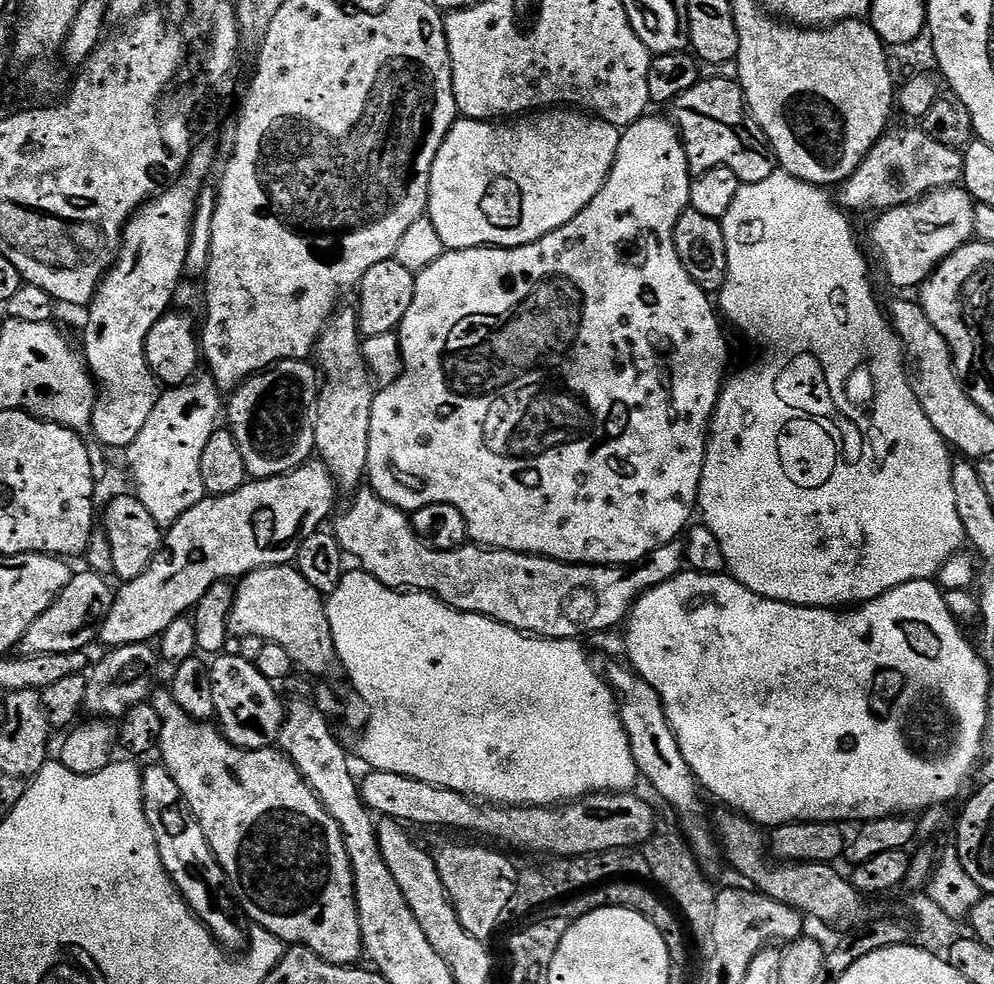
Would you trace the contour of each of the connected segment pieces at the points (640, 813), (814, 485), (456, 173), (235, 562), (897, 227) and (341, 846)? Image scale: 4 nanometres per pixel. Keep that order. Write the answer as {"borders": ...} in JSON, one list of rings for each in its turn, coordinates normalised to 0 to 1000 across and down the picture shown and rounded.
{"borders":[[[[377,783],[367,786],[366,793],[364,789],[361,794],[362,810],[370,824],[379,830],[398,833],[406,839],[420,837],[423,841],[447,840],[480,846],[527,866],[552,866],[550,869],[555,872],[593,870],[595,866],[647,860],[661,845],[655,819],[636,805],[597,805],[586,813],[554,821],[512,821],[505,817],[480,815],[474,809],[438,801],[433,795],[404,787]]],[[[782,173],[775,177],[775,181],[767,181],[767,185],[745,187],[734,213],[730,213],[726,227],[732,277],[722,298],[722,313],[755,345],[765,349],[766,358],[754,374],[746,375],[737,386],[735,383],[724,396],[724,408],[720,410],[720,420],[716,423],[712,456],[708,462],[702,520],[708,523],[705,524],[706,532],[718,539],[722,546],[728,572],[737,589],[772,610],[845,620],[850,616],[871,614],[911,591],[942,587],[947,575],[971,556],[972,548],[963,511],[960,510],[957,489],[959,460],[944,437],[940,437],[936,425],[932,425],[932,417],[924,413],[924,404],[920,404],[913,375],[909,372],[909,351],[905,349],[890,314],[888,317],[881,310],[873,268],[857,237],[854,216],[845,210],[838,196],[836,199],[833,195],[836,194],[824,187],[816,187],[799,181],[794,175]]],[[[540,112],[510,124],[493,122],[460,121],[449,136],[445,148],[441,152],[441,161],[437,161],[437,169],[433,173],[433,189],[431,190],[431,223],[437,226],[437,234],[441,234],[441,242],[445,242],[448,253],[460,256],[470,252],[520,252],[526,248],[535,248],[544,244],[549,238],[569,230],[598,202],[602,193],[610,185],[614,173],[618,169],[618,161],[622,157],[622,144],[625,131],[619,130],[614,124],[605,122],[603,118],[595,117],[587,112]]],[[[320,465],[310,467],[304,474],[300,474],[295,480],[290,480],[287,484],[273,484],[267,488],[257,486],[251,487],[248,492],[244,492],[239,498],[235,498],[235,502],[227,502],[226,504],[206,503],[205,507],[198,513],[192,514],[181,526],[175,529],[168,538],[167,544],[163,549],[163,556],[160,563],[153,568],[151,575],[146,581],[141,583],[139,587],[122,592],[116,599],[113,615],[111,616],[111,624],[107,624],[105,634],[101,637],[99,647],[100,653],[105,653],[106,660],[112,661],[122,659],[123,657],[131,657],[132,654],[148,654],[156,651],[167,640],[167,636],[171,636],[171,632],[175,632],[180,626],[190,625],[196,619],[197,613],[205,607],[211,600],[211,596],[228,590],[229,585],[237,585],[236,587],[244,587],[249,582],[260,579],[261,577],[271,577],[272,575],[280,575],[281,573],[294,573],[298,568],[300,559],[304,555],[304,551],[308,551],[308,547],[312,547],[312,543],[323,540],[327,536],[326,527],[330,523],[335,523],[334,515],[338,512],[338,504],[340,505],[340,497],[336,486],[332,482],[332,478]]],[[[968,189],[945,191],[918,207],[884,216],[877,228],[877,252],[901,293],[925,294],[954,260],[981,241],[982,204]]],[[[158,702],[151,711],[155,722],[159,722],[159,726],[165,731],[159,757],[159,765],[161,764],[162,768],[160,768],[160,771],[163,773],[165,782],[171,787],[171,791],[175,791],[175,795],[179,795],[179,803],[183,803],[191,823],[199,831],[199,839],[203,839],[203,848],[207,848],[207,852],[211,856],[211,864],[217,869],[223,884],[228,888],[232,905],[235,908],[246,932],[257,942],[266,943],[272,949],[276,949],[279,953],[285,955],[287,960],[316,965],[316,970],[320,970],[333,980],[357,981],[361,977],[358,975],[363,975],[366,972],[366,958],[360,937],[360,921],[358,920],[354,881],[352,880],[352,872],[348,868],[348,856],[344,852],[344,843],[340,839],[340,835],[336,835],[336,831],[332,831],[332,827],[326,822],[314,800],[306,794],[302,784],[290,773],[290,769],[285,764],[277,759],[256,762],[255,764],[249,764],[245,760],[237,760],[231,753],[225,751],[225,746],[220,739],[209,734],[192,732],[183,722],[183,717],[179,717],[179,713],[175,713],[172,702],[160,703]]]]}

